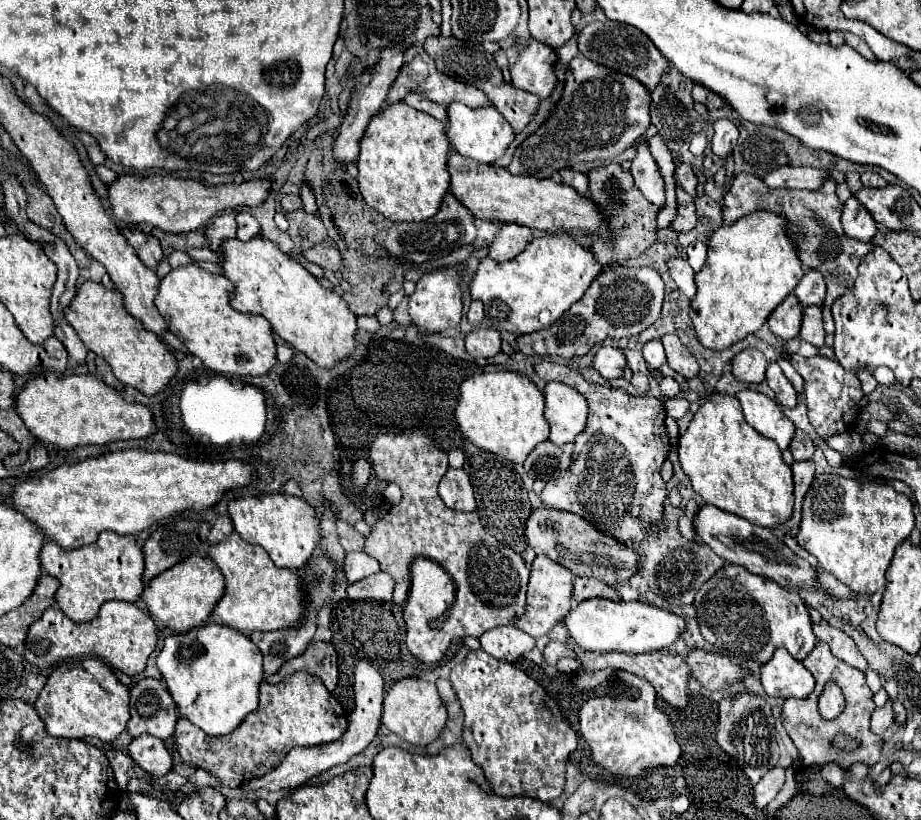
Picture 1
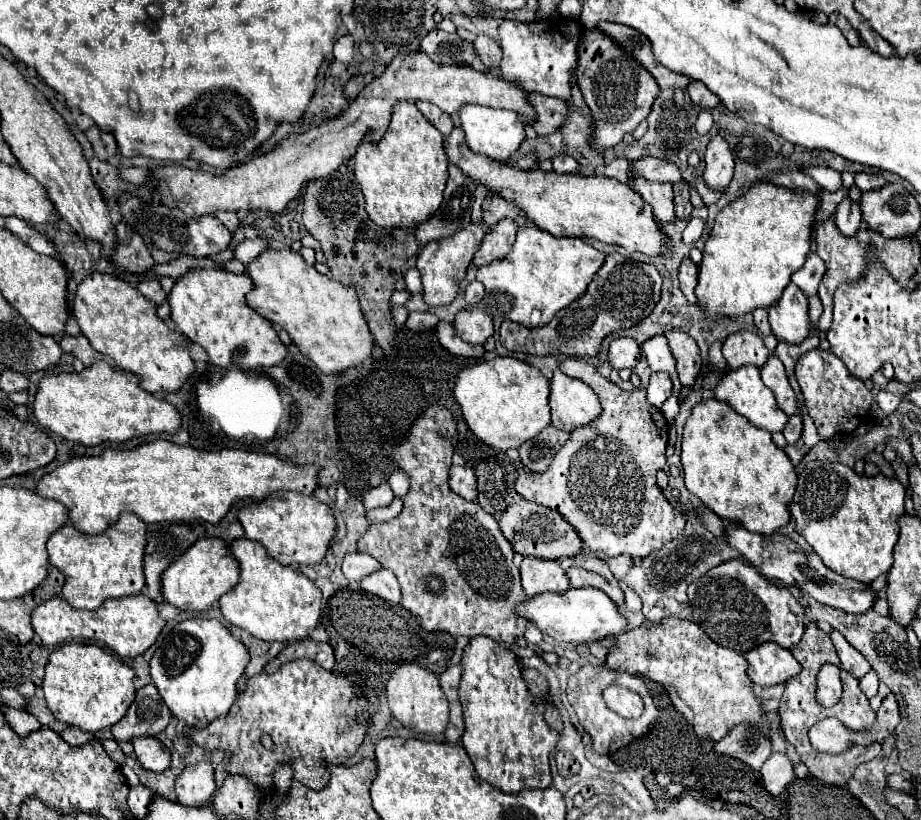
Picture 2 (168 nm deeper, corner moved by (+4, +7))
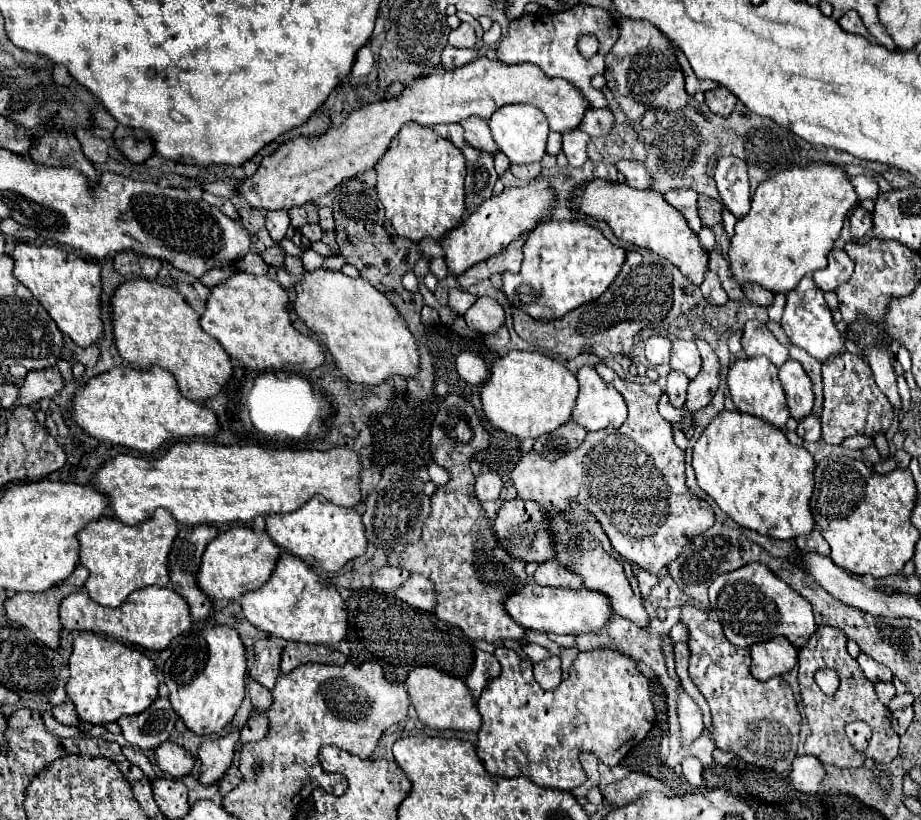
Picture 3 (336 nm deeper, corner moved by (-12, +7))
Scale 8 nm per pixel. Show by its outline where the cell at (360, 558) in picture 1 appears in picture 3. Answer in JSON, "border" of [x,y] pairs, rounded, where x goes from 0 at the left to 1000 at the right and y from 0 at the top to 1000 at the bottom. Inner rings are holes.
{"border":[[[421,688],[404,698],[406,717],[413,720],[413,722],[428,722],[443,702],[445,702],[443,695],[439,695],[439,693],[426,693]]]}

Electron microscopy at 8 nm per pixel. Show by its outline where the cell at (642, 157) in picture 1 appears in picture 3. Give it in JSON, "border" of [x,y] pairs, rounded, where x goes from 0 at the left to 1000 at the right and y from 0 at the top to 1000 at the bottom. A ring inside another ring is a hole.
{"border":[[[740,229],[740,232],[727,232],[721,237],[721,244],[725,249],[730,249],[745,268],[747,268],[747,276],[754,280],[754,283],[760,283],[762,278],[762,271],[758,266],[758,259],[756,259],[756,241],[758,237],[754,232],[747,232],[747,229]]]}

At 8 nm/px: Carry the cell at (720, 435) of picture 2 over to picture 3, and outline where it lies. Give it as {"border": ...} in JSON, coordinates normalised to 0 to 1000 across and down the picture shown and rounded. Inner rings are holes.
{"border":[[[801,500],[777,505],[751,551],[758,593],[790,629],[801,641],[847,659],[879,651],[884,644],[877,617],[884,598],[884,568],[882,554],[871,544],[858,541],[847,522]]]}

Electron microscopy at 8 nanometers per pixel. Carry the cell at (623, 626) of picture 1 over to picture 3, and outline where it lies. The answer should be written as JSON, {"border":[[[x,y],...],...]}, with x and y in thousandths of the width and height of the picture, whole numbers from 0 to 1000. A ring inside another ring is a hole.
{"border":[[[571,712],[565,722],[556,724],[549,732],[552,749],[569,766],[573,768],[586,768],[586,771],[602,771],[602,773],[641,773],[651,771],[660,763],[664,754],[664,739],[660,734],[658,724],[651,724],[647,720],[630,717],[593,717],[584,712]]]}

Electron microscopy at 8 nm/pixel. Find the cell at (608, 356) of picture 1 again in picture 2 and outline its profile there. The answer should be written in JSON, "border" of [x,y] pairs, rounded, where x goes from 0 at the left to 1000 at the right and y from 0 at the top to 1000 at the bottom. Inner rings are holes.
{"border":[[[669,412],[662,417],[660,439],[667,451],[675,451],[675,449],[688,451],[695,437],[697,437],[697,427],[688,412]]]}

